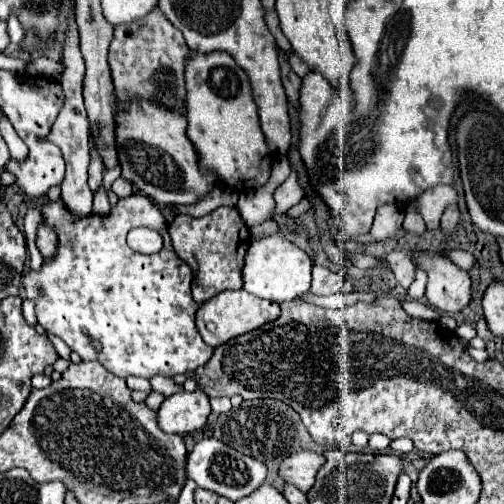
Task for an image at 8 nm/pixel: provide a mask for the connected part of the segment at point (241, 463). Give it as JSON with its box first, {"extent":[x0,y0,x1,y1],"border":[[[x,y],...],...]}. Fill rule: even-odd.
{"extent":[188,438,266,500],"border":[[[206,438],[194,446],[194,450],[188,454],[188,476],[206,490],[212,490],[220,496],[226,496],[230,500],[240,500],[252,494],[266,478],[266,466],[250,456],[244,456],[224,444],[222,440],[216,438]]]}

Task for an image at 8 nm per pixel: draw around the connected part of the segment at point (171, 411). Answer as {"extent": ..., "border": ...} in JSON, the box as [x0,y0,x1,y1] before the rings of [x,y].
{"extent":[156,392,210,436],"border":[[[178,392],[162,402],[156,412],[158,426],[166,434],[186,436],[200,430],[210,414],[210,398],[204,392]]]}

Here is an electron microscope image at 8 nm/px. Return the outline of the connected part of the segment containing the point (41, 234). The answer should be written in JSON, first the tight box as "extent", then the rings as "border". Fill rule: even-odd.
{"extent":[36,224,56,256],"border":[[[42,224],[42,226],[38,228],[36,244],[38,244],[42,256],[50,256],[50,254],[54,252],[54,248],[56,248],[56,234],[54,234],[46,224]]]}

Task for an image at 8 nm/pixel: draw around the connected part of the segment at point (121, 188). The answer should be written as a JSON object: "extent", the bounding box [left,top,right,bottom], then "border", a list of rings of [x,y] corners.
{"extent":[112,178,134,198],"border":[[[124,178],[114,180],[114,182],[112,182],[112,190],[114,190],[114,194],[116,194],[118,198],[128,198],[128,196],[134,194],[134,186],[128,184],[128,180],[124,180]]]}

